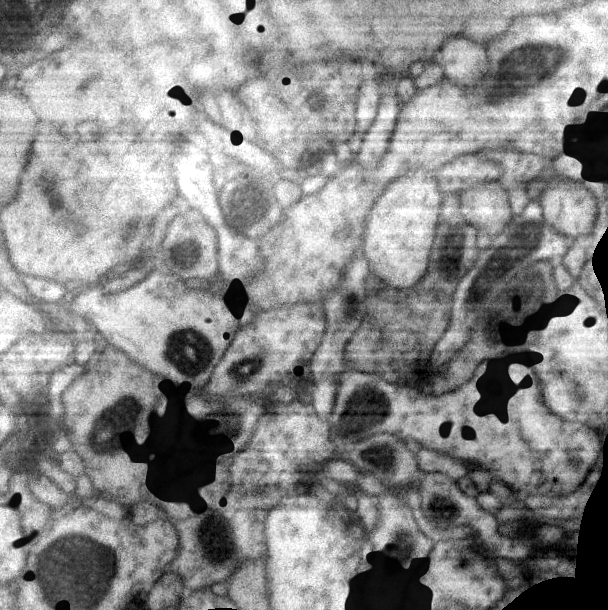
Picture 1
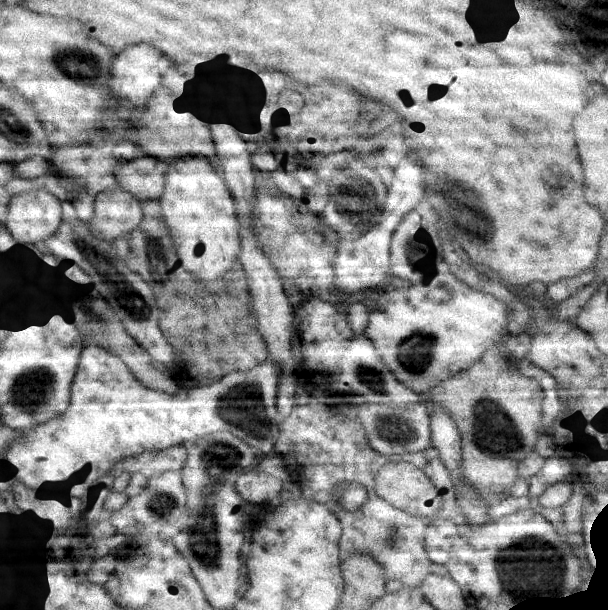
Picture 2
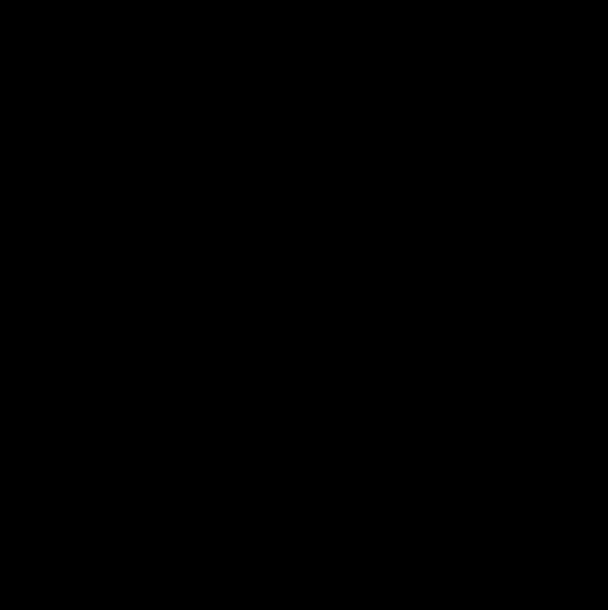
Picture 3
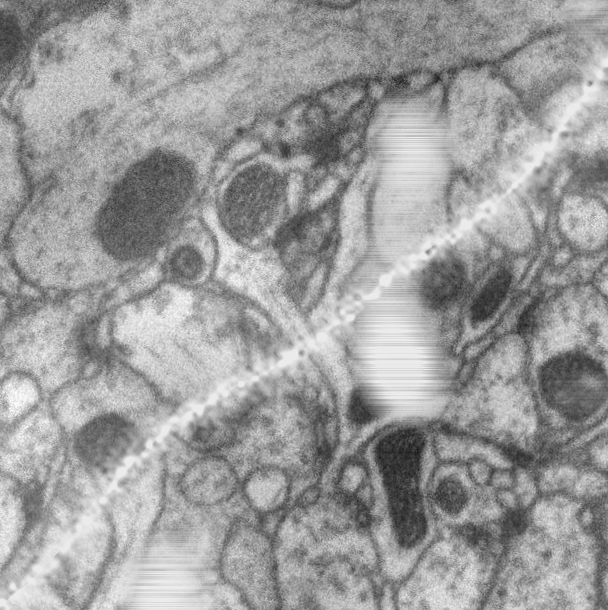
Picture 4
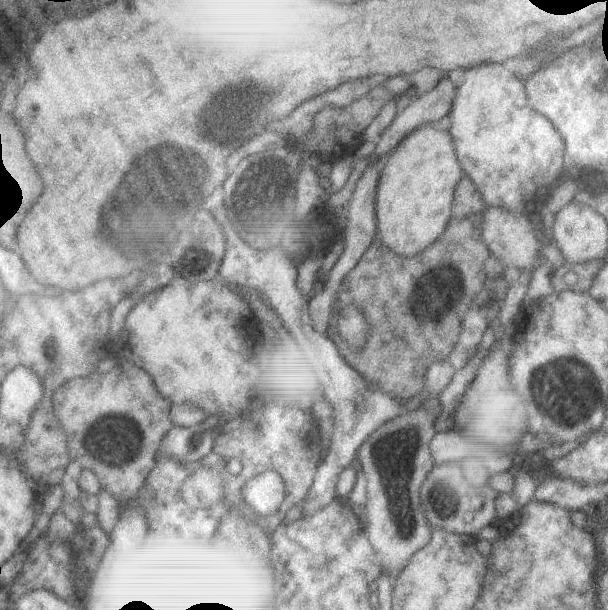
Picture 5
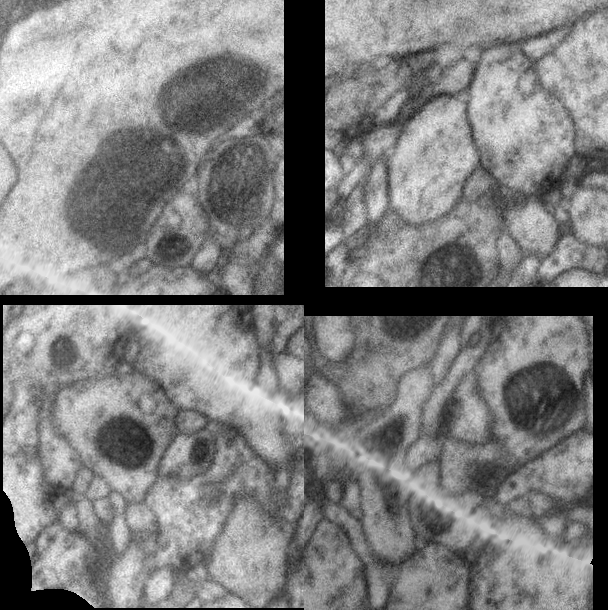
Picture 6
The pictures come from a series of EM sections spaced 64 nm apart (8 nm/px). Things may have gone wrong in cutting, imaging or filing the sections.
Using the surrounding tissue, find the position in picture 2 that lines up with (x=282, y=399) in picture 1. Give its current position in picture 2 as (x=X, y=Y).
(x=325, y=399)

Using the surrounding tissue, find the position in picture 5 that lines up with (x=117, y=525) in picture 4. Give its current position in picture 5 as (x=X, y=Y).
(x=113, y=532)

